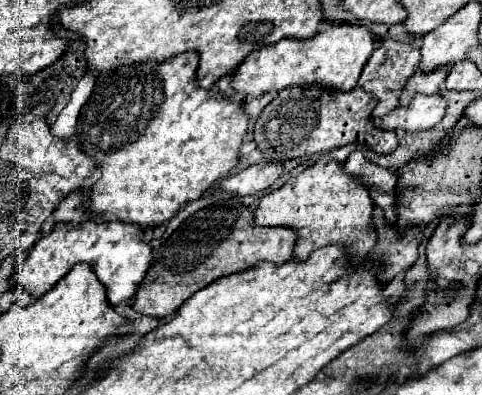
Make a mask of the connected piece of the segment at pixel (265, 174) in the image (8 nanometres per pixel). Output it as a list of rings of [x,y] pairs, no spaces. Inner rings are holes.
[[[266,160],[262,164],[248,166],[246,170],[238,172],[230,178],[224,178],[220,186],[222,186],[222,190],[240,194],[240,196],[258,194],[258,192],[264,192],[266,188],[270,188],[280,178],[280,174],[282,174],[282,164]]]

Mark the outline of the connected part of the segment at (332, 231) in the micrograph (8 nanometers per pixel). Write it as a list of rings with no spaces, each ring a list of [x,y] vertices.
[[[326,154],[302,174],[290,178],[282,188],[264,194],[254,216],[260,226],[290,226],[296,230],[298,242],[294,246],[294,258],[306,258],[312,250],[340,244],[350,250],[352,258],[360,260],[374,250],[378,240],[376,226],[372,224],[372,210],[374,202],[368,186]]]

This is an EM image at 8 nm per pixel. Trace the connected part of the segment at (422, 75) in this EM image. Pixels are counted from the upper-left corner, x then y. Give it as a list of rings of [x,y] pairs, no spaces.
[[[420,68],[408,78],[402,94],[400,104],[408,104],[414,94],[436,94],[440,92],[440,84],[446,80],[448,68],[436,68],[432,72],[420,72]]]

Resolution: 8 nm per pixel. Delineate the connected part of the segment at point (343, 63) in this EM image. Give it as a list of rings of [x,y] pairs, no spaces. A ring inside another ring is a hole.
[[[340,24],[328,26],[312,38],[282,38],[276,44],[262,46],[246,56],[236,68],[234,90],[246,98],[256,98],[266,92],[280,92],[292,84],[324,84],[332,90],[348,92],[358,84],[362,68],[374,52],[374,34],[366,26]]]

